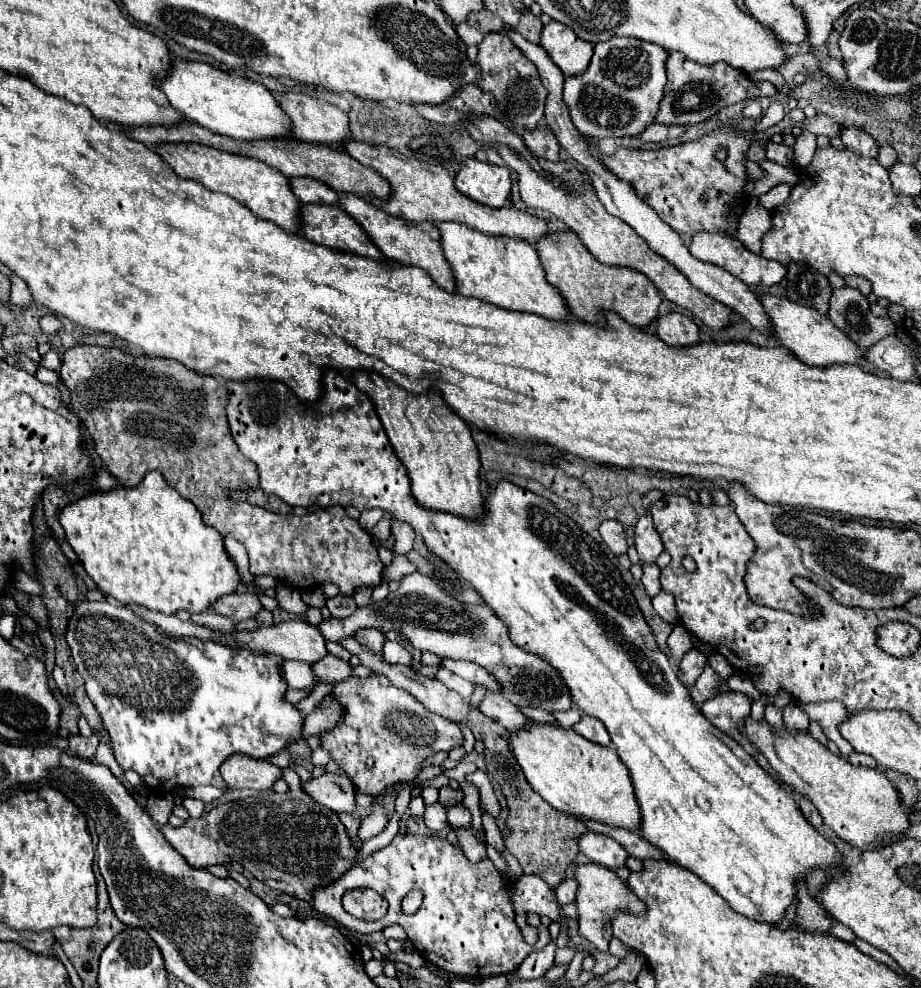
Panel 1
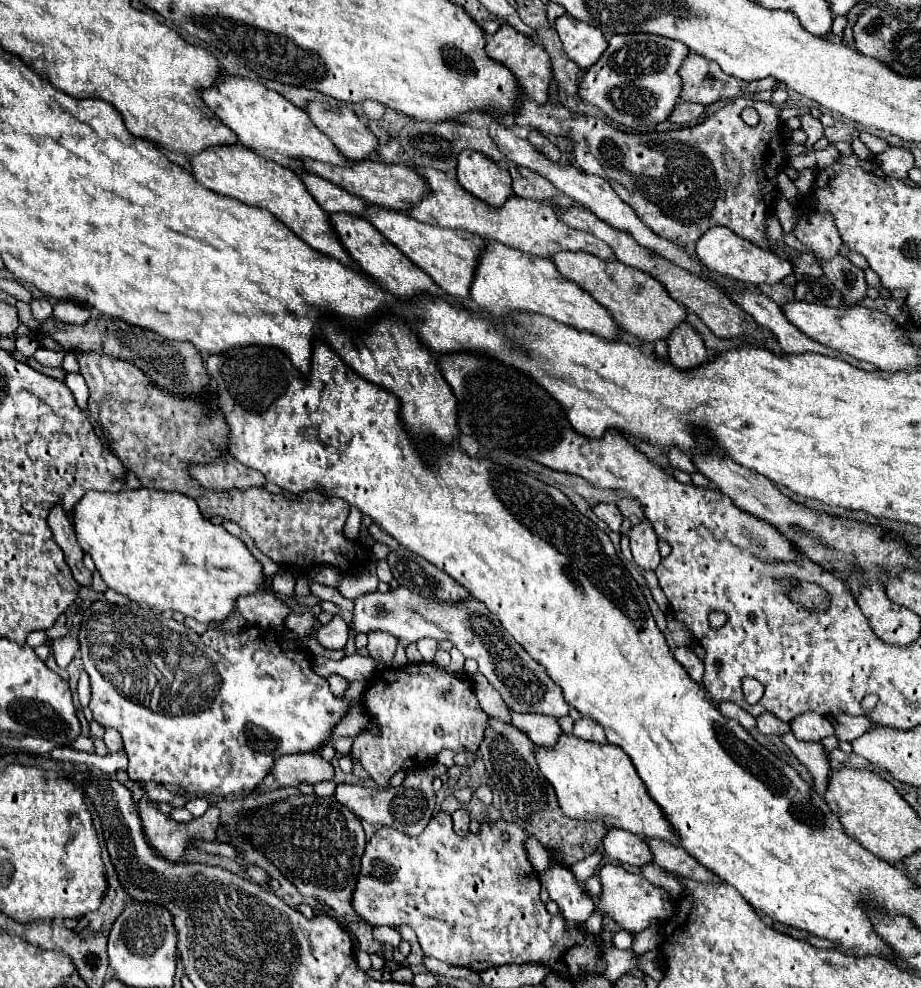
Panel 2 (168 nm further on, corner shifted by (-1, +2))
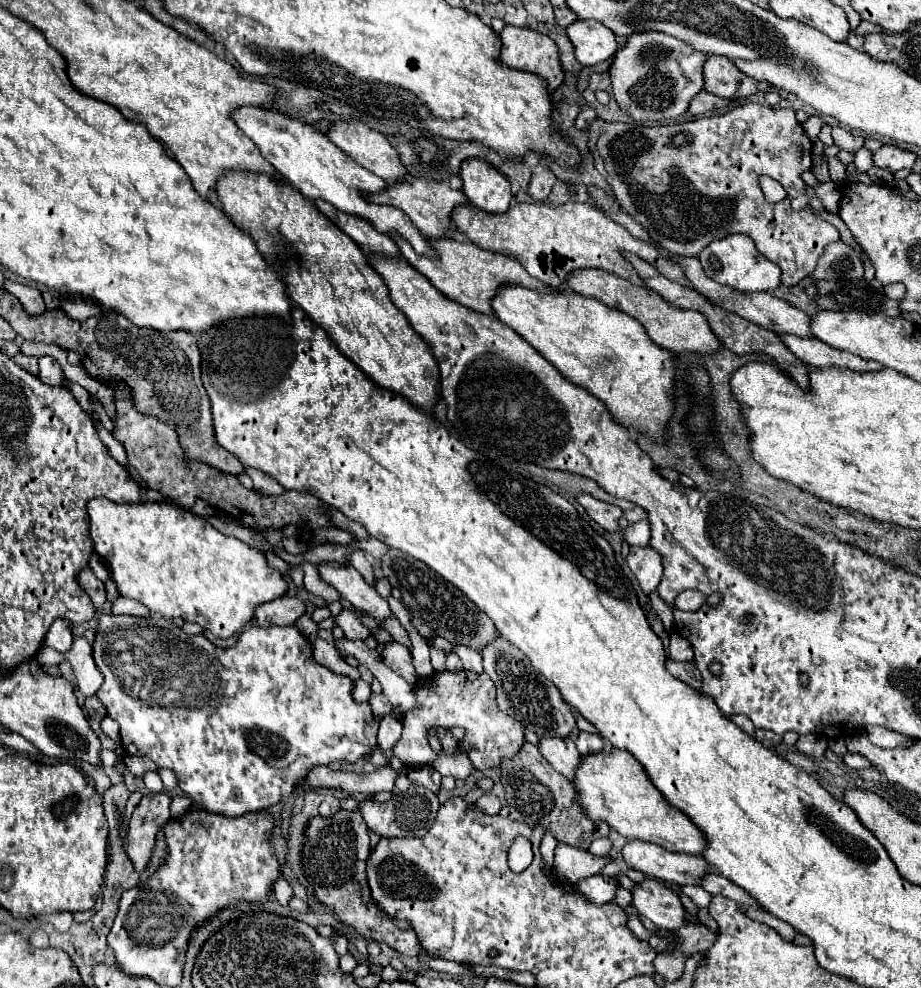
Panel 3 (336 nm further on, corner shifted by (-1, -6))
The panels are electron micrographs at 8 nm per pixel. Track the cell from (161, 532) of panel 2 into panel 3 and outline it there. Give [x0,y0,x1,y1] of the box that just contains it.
[86,497,288,639]

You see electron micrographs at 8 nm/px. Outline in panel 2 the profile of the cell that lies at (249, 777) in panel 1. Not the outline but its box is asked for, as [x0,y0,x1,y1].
[272,753,334,785]

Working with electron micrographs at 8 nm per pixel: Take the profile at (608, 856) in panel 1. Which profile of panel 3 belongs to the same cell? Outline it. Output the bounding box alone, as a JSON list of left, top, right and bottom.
[622,841,708,885]

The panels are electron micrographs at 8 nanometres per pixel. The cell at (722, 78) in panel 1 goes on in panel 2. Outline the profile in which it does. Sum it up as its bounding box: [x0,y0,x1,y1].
[680,53,776,105]

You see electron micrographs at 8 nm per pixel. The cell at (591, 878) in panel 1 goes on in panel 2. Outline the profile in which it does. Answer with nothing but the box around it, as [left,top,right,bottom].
[596,865,674,933]

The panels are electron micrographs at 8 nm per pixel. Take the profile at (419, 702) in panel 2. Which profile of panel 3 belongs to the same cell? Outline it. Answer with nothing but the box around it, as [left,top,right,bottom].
[392,671,524,771]

